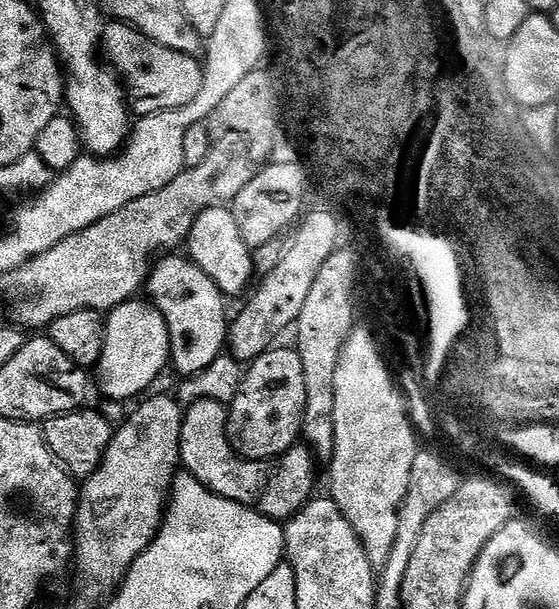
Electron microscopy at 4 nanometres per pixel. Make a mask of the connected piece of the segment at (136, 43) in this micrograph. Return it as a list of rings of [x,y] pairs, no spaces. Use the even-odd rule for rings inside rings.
[[[122,21],[105,24],[102,53],[107,64],[122,78],[126,100],[137,118],[186,107],[204,86],[204,65],[197,58],[170,51],[170,47],[154,43],[133,25],[125,25]]]

